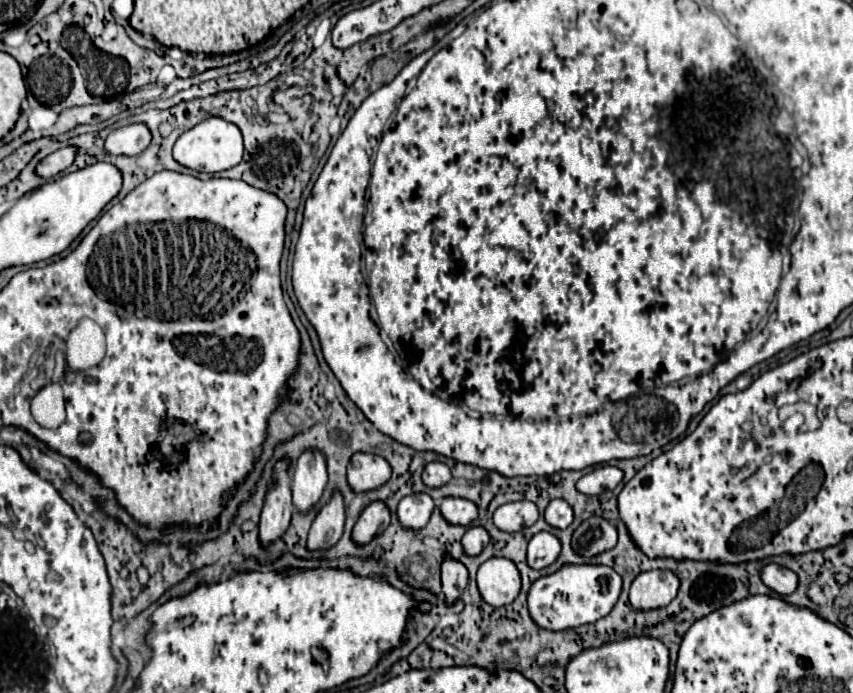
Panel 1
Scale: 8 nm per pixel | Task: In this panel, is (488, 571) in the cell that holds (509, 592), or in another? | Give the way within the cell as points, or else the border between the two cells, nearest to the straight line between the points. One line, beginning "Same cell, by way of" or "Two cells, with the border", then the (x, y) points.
Same cell, by way of (499, 584)

